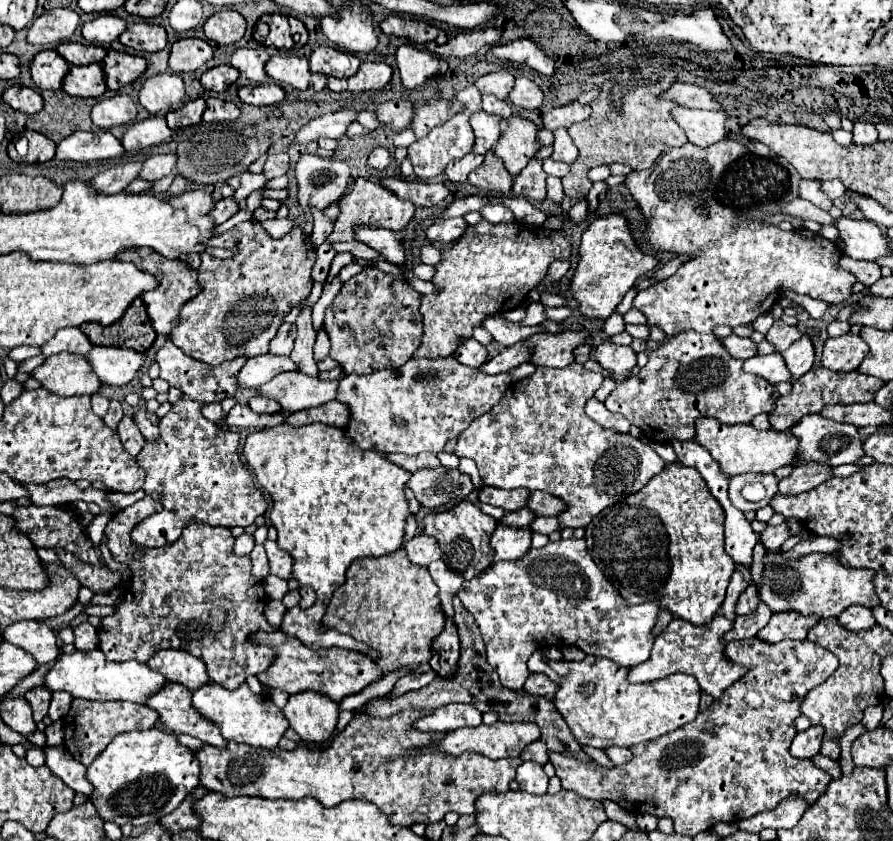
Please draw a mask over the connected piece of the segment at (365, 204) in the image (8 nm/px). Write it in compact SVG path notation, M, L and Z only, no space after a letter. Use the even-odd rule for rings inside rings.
M355 178L353 184L349 186L349 192L343 194L343 198L339 200L341 206L341 214L335 220L335 228L329 236L329 242L343 242L343 240L353 240L355 236L355 226L369 226L369 228L389 228L389 230L403 230L411 218L415 216L415 206L411 202L403 202L399 200L393 192L389 192L387 188L383 188L379 182L375 180L367 180L367 178Z

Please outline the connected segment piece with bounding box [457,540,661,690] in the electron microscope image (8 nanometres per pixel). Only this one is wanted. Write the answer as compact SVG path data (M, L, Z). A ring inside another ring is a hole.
M585 540L549 542L543 548L531 548L523 558L515 562L495 562L473 580L463 582L457 596L473 614L481 630L489 666L499 674L501 684L511 690L523 690L523 684L529 676L529 656L535 650L543 650L547 646L577 646L585 654L611 658L613 662L627 668L645 662L655 642L653 628L661 610L655 602L633 606L627 604L627 600L621 600L617 588L605 578L601 568L589 556Z

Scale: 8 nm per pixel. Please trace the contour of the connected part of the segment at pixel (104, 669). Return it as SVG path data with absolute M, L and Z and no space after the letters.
M97 648L93 652L75 652L75 654L63 654L57 658L55 666L45 676L45 686L55 690L65 690L75 698L85 700L129 700L137 704L145 704L155 692L159 692L169 680L151 670L147 664L129 660L129 662L105 662L103 652Z

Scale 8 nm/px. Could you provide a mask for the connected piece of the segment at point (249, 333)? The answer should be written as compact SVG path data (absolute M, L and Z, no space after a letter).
M257 220L241 222L219 240L235 240L235 256L219 260L201 254L201 292L181 308L181 322L171 340L187 356L205 364L223 364L235 356L257 356L269 352L269 342L283 324L283 316L311 292L311 268L317 260L315 246L299 226L275 240Z

